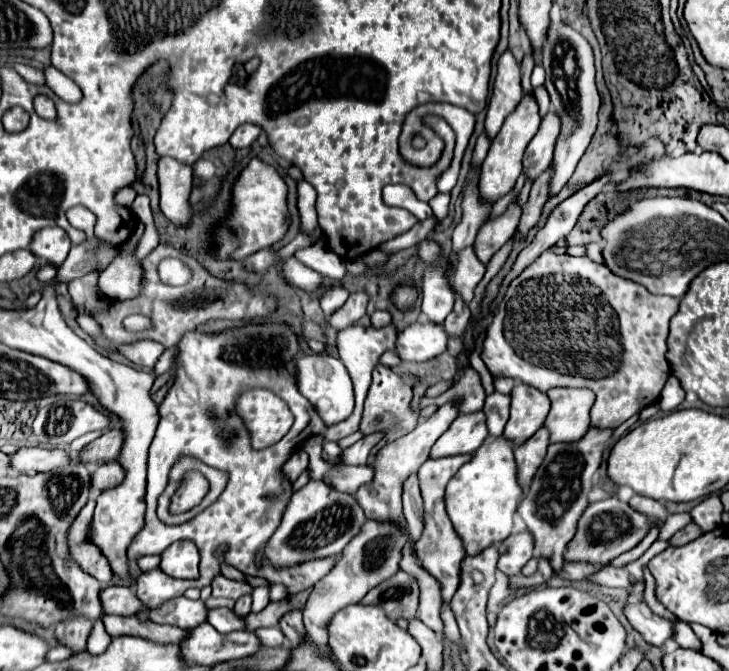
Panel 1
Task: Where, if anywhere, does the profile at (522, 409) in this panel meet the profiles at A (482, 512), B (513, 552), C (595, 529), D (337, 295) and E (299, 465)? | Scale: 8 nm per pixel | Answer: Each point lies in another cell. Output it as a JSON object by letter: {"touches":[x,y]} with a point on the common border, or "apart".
{"A":{"touches":[508,439]},"B":"apart","C":"apart","D":"apart","E":"apart"}

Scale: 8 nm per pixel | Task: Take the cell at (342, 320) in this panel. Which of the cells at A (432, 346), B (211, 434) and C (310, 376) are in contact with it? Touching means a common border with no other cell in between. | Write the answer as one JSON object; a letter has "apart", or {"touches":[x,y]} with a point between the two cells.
{"A":"apart","B":{"touches":[347,325]},"C":"apart"}

